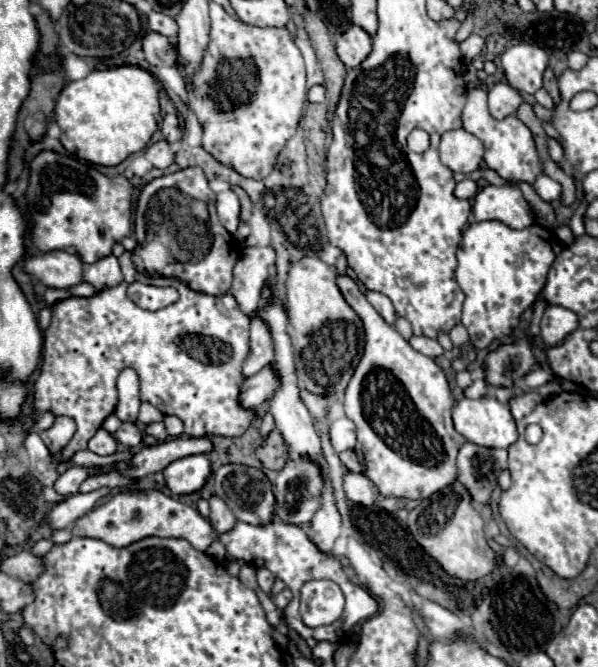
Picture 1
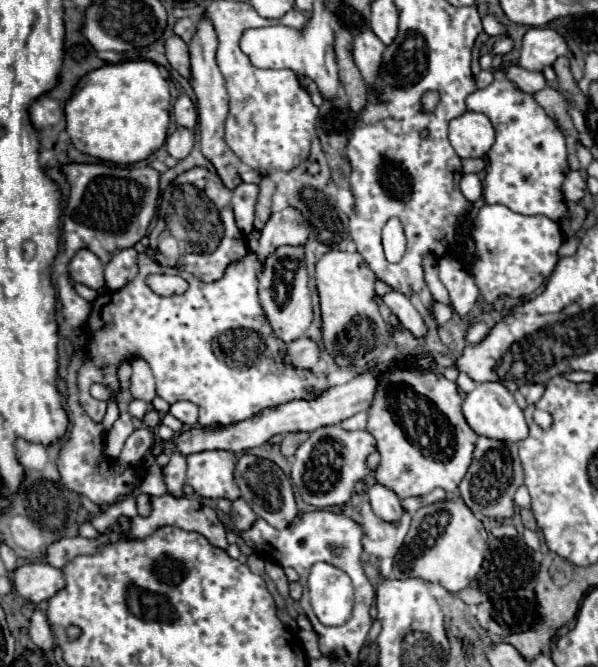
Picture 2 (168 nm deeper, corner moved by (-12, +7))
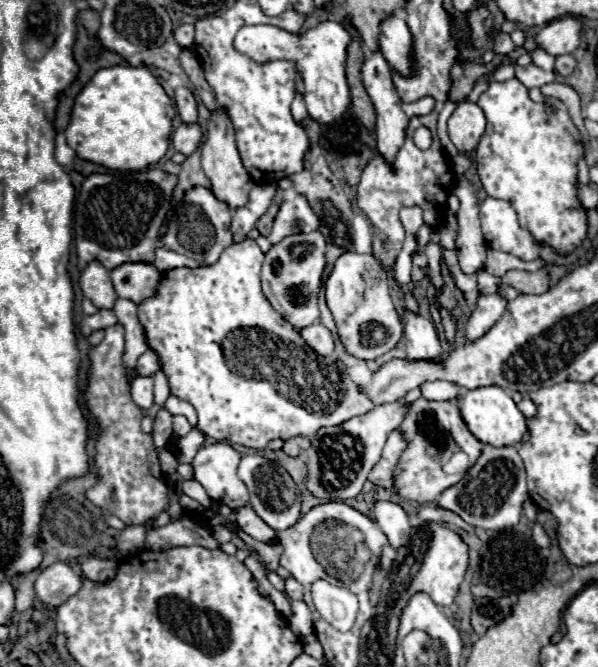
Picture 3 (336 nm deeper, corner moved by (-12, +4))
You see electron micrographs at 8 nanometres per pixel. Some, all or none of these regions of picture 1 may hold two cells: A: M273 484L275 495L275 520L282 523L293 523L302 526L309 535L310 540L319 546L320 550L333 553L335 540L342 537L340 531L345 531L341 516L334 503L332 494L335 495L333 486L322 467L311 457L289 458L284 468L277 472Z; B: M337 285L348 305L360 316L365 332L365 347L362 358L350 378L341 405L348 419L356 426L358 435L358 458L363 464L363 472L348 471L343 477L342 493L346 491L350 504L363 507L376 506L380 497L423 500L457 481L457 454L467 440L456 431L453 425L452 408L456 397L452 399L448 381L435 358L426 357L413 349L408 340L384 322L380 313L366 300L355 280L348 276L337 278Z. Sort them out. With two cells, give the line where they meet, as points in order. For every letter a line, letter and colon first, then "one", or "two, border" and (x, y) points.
A: two, border (326, 477), (320, 497), (320, 505), (308, 523), (302, 526)
B: two, border (363, 472), (377, 488), (381, 496)

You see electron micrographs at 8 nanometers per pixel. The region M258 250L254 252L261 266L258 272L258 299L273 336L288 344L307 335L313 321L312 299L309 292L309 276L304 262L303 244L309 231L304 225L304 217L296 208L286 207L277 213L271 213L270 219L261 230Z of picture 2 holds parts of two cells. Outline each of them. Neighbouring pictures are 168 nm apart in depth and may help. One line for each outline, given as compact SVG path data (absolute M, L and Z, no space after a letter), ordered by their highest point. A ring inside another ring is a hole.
M286 207L277 213L271 213L270 219L261 230L258 250L254 252L261 268L265 260L280 246L300 246L308 239L309 231L304 225L304 217L296 208Z
M285 245L277 248L265 260L265 264L258 272L258 299L273 336L288 344L307 335L308 327L313 321L312 299L309 292L309 276L304 262L305 250L303 245Z

